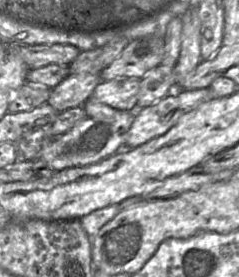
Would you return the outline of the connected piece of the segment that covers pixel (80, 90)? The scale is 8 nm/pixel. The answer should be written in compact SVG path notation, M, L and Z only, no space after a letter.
M99 74L69 75L59 85L51 88L47 103L58 112L83 106L100 82Z

